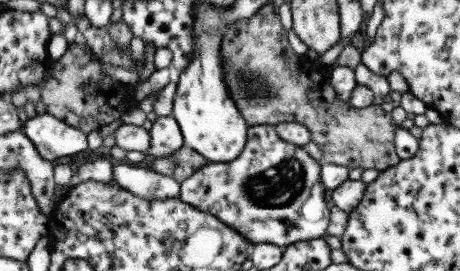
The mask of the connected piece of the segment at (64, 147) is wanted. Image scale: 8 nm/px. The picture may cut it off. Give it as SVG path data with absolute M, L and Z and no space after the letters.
M43 112L29 119L21 131L35 144L43 158L52 162L69 160L69 157L85 151L87 135L63 120Z

